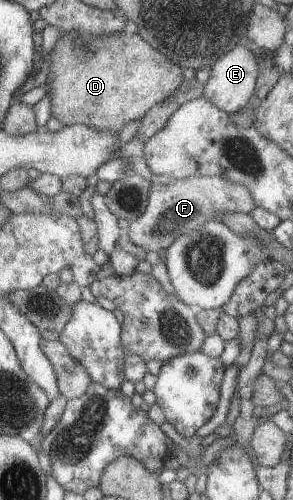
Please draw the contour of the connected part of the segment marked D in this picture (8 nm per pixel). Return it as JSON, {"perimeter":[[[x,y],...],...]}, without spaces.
{"perimeter":[[[71,30],[58,37],[47,57],[49,57],[49,72],[44,85],[48,87],[50,117],[56,117],[62,126],[81,124],[98,130],[118,132],[130,121],[143,117],[150,107],[165,99],[185,81],[181,76],[182,68],[144,42],[137,32],[132,34],[124,32],[113,32],[107,35],[89,34],[84,35],[81,41],[81,37],[74,35],[74,31]]]}

